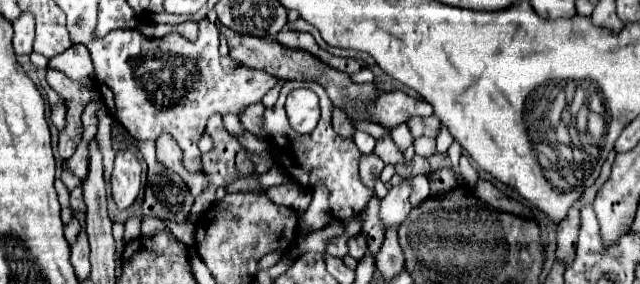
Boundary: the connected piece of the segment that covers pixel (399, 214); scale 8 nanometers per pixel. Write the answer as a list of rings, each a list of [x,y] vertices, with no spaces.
[[[398,185],[388,191],[388,195],[380,203],[380,219],[384,223],[384,231],[398,229],[406,219],[406,209],[410,209],[410,185]]]

